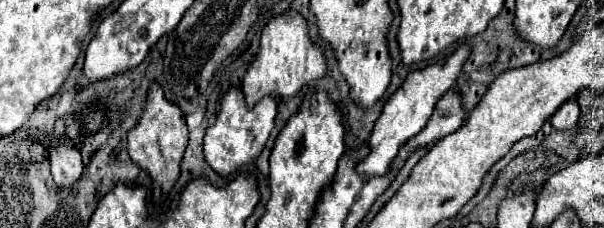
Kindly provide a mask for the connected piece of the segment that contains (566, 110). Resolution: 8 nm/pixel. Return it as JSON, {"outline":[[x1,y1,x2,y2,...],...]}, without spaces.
{"outline":[[569,98,553,116,551,116,551,126,557,130,567,130,573,128,579,118,579,104,577,98]]}

